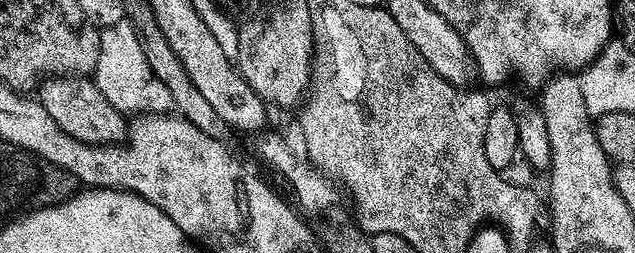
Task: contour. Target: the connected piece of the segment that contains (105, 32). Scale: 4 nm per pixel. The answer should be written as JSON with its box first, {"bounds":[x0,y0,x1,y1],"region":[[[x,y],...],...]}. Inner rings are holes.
{"bounds":[92,20,173,116],"region":[[[123,20],[105,27],[100,33],[100,60],[92,75],[94,82],[104,92],[104,100],[127,116],[143,114],[164,114],[173,107],[172,92],[164,86],[160,76],[148,64],[142,42],[134,23]]]}

